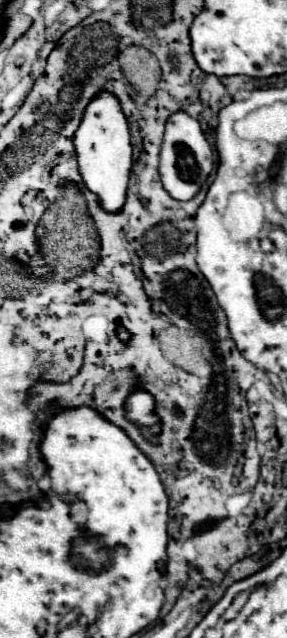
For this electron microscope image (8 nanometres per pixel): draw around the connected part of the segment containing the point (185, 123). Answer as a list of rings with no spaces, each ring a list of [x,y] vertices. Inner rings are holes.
[[[174,113],[164,131],[164,143],[160,151],[160,177],[164,189],[178,201],[192,199],[200,187],[206,183],[210,171],[214,167],[214,153],[210,143],[206,141],[200,125],[196,119],[192,119],[188,113]]]

